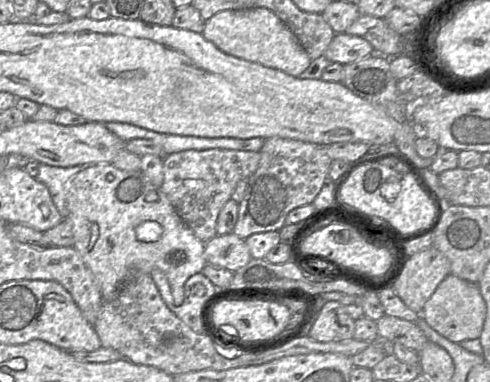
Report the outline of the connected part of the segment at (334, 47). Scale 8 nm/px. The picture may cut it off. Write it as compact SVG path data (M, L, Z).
M337 33L324 52L330 62L348 64L374 54L373 46L364 38Z

